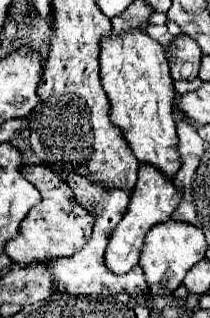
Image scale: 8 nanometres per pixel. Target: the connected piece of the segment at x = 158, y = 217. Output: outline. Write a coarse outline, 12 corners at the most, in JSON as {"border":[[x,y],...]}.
{"border":[[140,165],[126,215],[110,235],[114,273],[138,263],[148,229],[166,221],[182,189]]}

